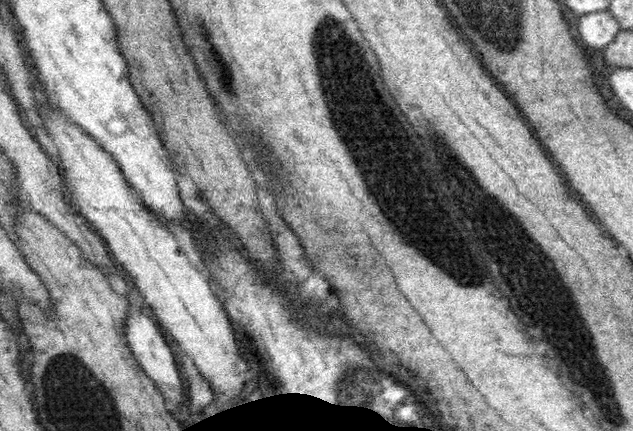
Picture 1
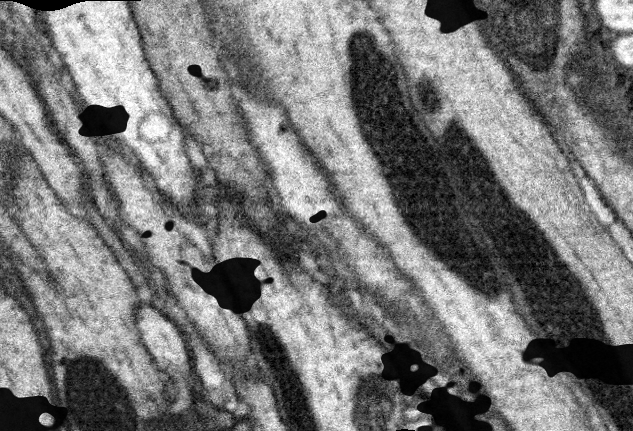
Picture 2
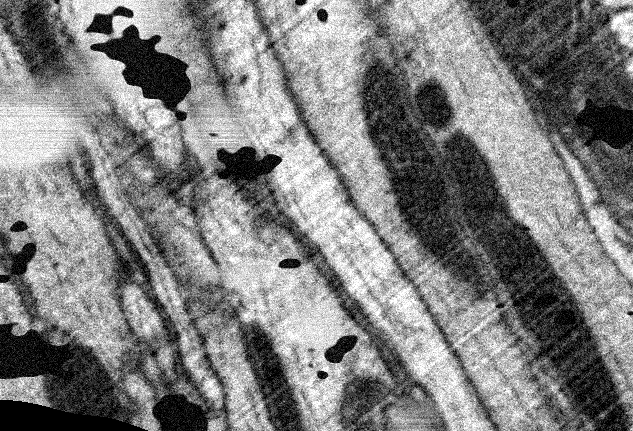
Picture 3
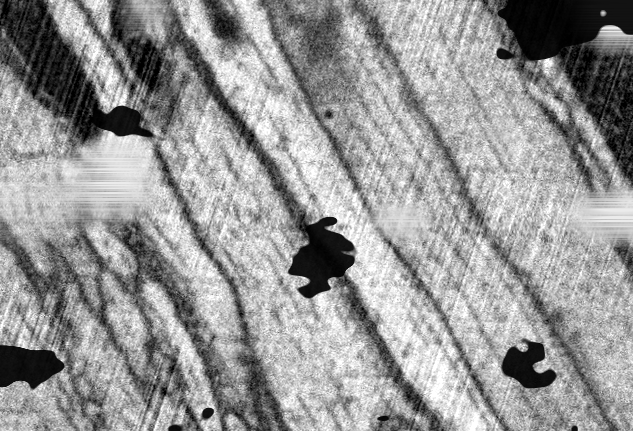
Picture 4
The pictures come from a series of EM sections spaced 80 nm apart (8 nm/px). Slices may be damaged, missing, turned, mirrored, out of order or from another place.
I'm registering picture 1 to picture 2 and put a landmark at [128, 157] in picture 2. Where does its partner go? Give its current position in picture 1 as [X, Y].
[100, 153]

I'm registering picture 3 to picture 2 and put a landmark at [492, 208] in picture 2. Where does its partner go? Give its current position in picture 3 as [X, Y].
[491, 218]

